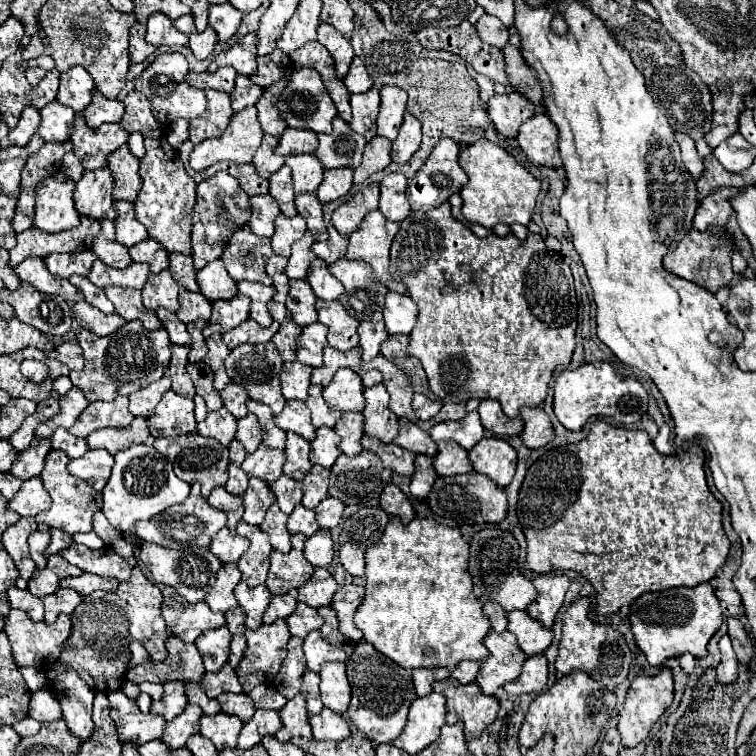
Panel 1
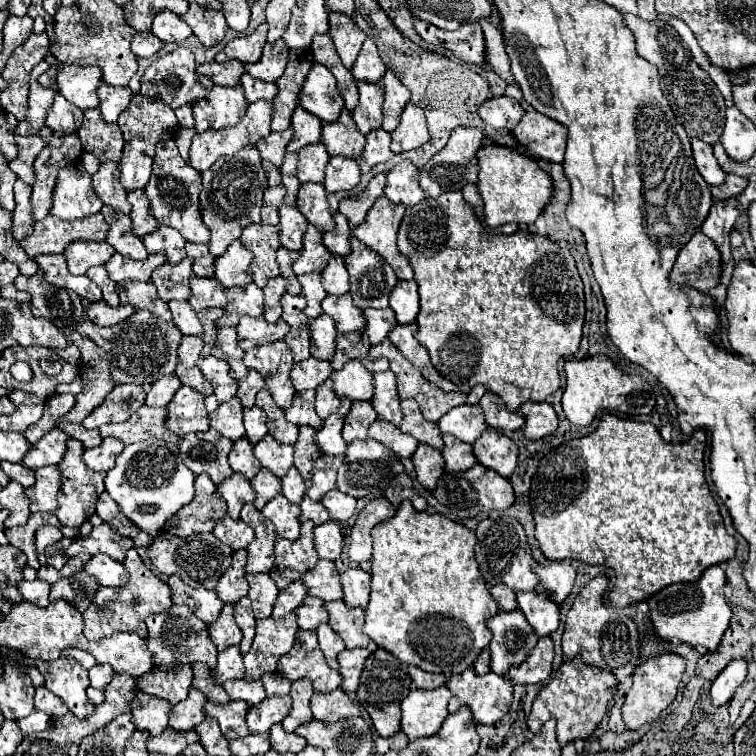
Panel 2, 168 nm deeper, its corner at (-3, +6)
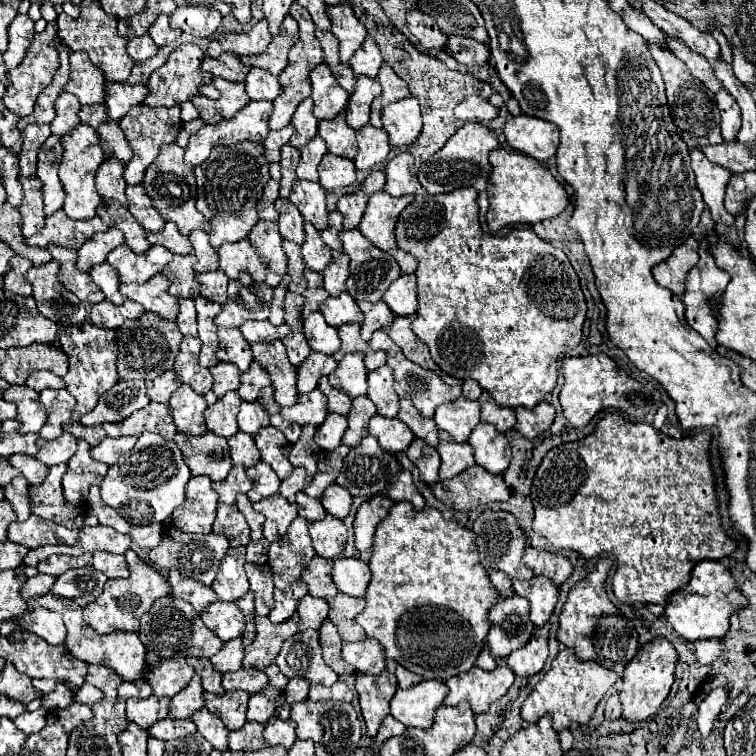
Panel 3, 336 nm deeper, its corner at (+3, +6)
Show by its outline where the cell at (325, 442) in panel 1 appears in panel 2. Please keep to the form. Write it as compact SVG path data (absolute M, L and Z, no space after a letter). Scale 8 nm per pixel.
M331 415L329 419L325 419L323 427L315 433L315 441L319 445L319 449L327 455L345 455L345 441L341 437L341 429L343 429L343 419L337 415Z

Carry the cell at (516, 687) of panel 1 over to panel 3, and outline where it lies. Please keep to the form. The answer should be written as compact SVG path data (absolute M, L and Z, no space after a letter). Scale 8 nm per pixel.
M547 625L535 627L529 643L507 657L507 665L521 677L531 677L539 673L547 659L547 637L549 637Z

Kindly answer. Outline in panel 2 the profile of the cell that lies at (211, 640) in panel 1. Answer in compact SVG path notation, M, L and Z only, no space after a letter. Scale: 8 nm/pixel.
M225 605L221 609L221 615L215 623L209 625L209 637L215 643L217 651L225 651L231 645L239 645L241 643L241 629L237 627L235 619L233 619L233 605Z

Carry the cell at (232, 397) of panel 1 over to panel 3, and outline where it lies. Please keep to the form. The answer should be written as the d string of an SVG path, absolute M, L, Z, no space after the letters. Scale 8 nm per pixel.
M253 361L251 367L249 367L249 371L241 373L241 387L239 387L237 393L239 393L239 397L243 401L255 401L257 393L263 387L267 387L267 385L271 385L269 373L257 361Z

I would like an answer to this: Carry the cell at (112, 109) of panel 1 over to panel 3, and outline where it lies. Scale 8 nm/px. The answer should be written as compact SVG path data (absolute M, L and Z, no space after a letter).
M107 83L107 101L105 107L109 109L109 117L119 121L127 115L127 111L135 105L141 105L147 97L147 85L143 83Z

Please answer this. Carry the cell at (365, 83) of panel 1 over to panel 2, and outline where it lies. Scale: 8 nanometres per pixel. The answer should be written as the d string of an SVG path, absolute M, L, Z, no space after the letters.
M367 39L361 47L361 53L351 69L351 75L355 77L355 81L369 81L369 83L377 83L383 73L387 71L387 67L383 65L379 53L377 53L377 45Z

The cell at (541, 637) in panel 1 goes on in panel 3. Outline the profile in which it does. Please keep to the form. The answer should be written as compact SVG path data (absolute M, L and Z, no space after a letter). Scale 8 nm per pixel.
M531 577L523 581L513 581L513 589L519 597L529 599L531 603L531 621L535 625L543 625L549 621L555 603L559 601L559 587L549 577Z

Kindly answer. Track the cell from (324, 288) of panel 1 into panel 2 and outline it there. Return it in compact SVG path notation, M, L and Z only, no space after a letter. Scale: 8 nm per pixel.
M333 255L329 259L329 263L327 263L327 267L323 269L321 277L323 277L323 285L325 285L327 293L331 293L331 295L343 295L343 293L349 291L349 275L347 275L343 257Z

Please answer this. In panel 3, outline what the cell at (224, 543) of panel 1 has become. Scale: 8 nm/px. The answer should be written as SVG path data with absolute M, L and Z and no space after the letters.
M219 503L217 517L213 523L213 533L221 533L229 539L231 547L241 547L249 543L249 529L243 513L237 505L223 505Z

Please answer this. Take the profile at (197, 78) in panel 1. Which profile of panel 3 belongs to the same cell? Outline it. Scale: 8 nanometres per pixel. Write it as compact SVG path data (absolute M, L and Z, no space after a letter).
M221 53L217 59L205 57L203 61L203 71L211 73L213 77L223 77L227 81L245 81L249 73L249 65L243 65L239 55L235 53Z

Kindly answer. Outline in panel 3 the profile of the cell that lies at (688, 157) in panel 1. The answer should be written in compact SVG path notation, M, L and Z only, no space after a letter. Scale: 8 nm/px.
M691 151L691 169L695 173L699 191L703 193L703 201L711 209L715 223L731 225L735 219L723 207L723 197L725 197L731 171L711 163L701 151Z

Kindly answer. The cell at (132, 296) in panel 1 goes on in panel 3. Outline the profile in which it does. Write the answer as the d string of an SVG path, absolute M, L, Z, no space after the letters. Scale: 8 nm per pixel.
M159 273L155 277L151 277L147 283L141 285L133 285L133 283L123 283L119 287L119 291L131 299L137 301L145 307L145 311L153 311L157 315L161 315L163 319L173 321L177 317L177 309L179 309L179 299L169 295L169 285L171 281Z

